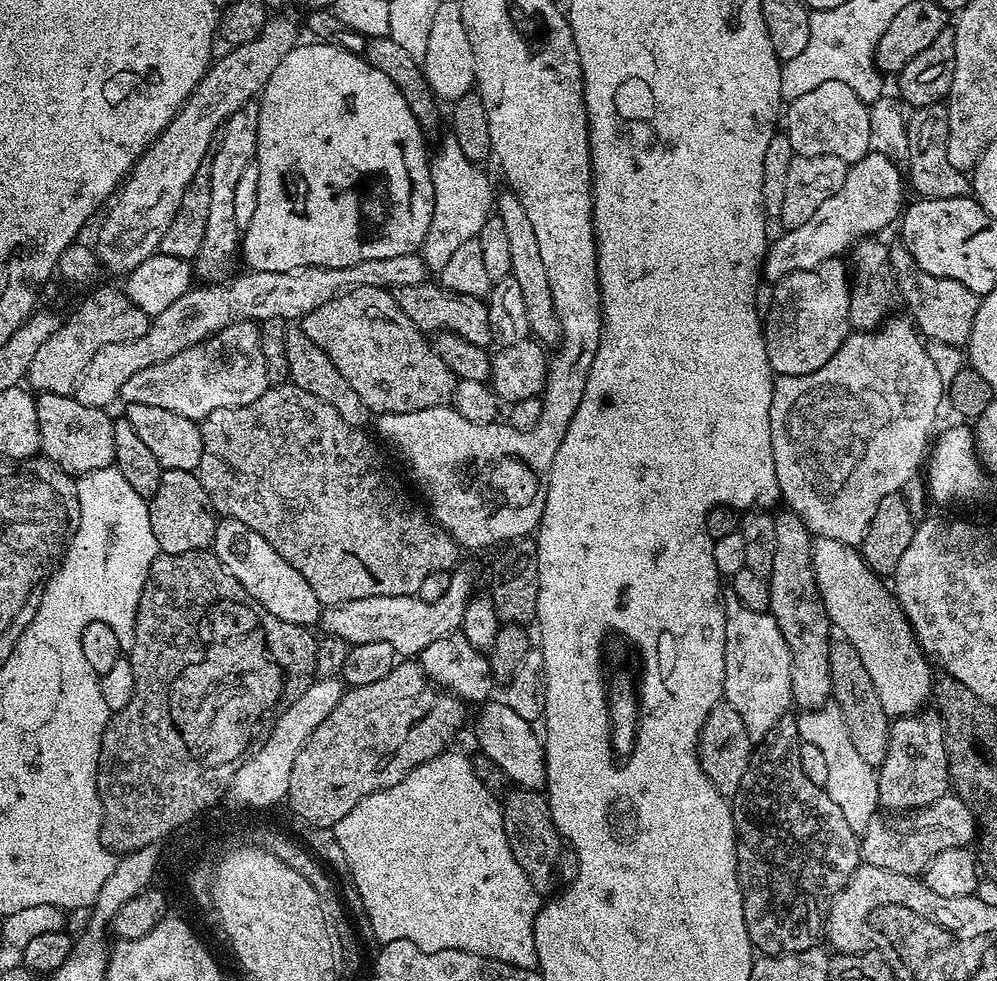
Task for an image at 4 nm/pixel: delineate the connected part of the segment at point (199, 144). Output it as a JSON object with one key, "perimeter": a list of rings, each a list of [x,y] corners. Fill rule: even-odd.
{"perimeter":[[[276,14],[265,24],[258,38],[229,47],[228,53],[209,67],[178,114],[140,155],[140,161],[128,173],[118,195],[103,213],[104,221],[94,241],[101,269],[109,268],[114,275],[124,278],[146,262],[146,258],[160,252],[162,234],[170,230],[170,222],[174,222],[174,214],[178,214],[178,206],[182,206],[182,194],[186,194],[186,186],[190,186],[194,174],[198,174],[198,166],[209,159],[224,121],[234,110],[259,97],[278,62],[282,62],[297,43],[295,22],[288,14]]]}

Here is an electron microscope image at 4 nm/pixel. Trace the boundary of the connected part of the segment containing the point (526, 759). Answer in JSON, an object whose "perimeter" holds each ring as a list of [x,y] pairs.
{"perimeter":[[[485,703],[479,709],[480,717],[476,720],[476,740],[480,743],[479,751],[503,770],[517,789],[540,792],[548,783],[541,733],[537,729],[536,732],[532,729],[535,728],[533,721],[520,717],[515,710],[510,710],[508,704],[492,703]]]}

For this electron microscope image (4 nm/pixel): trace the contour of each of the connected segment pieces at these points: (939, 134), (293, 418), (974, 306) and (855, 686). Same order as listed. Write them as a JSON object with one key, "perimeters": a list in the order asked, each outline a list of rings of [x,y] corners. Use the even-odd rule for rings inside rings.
{"perimeters":[[[[941,102],[915,109],[907,117],[907,127],[912,130],[916,128],[916,133],[911,133],[910,151],[907,153],[907,156],[909,156],[906,176],[910,181],[911,191],[913,188],[916,191],[915,195],[925,200],[958,198],[959,196],[969,195],[969,177],[961,169],[955,168],[948,157],[947,103]],[[910,179],[912,179],[912,184]]],[[[285,382],[270,386],[262,394],[262,398],[254,398],[246,406],[227,408],[226,410],[214,410],[214,414],[206,414],[204,420],[199,421],[202,434],[202,462],[198,469],[198,475],[206,494],[210,494],[210,502],[216,507],[221,517],[231,518],[242,522],[250,530],[258,530],[306,582],[310,582],[310,590],[319,598],[321,605],[344,604],[348,600],[357,600],[367,596],[414,596],[418,586],[422,586],[422,578],[426,574],[435,572],[452,572],[457,567],[456,559],[462,555],[456,539],[444,531],[431,515],[423,507],[419,508],[410,497],[404,493],[404,488],[396,484],[392,476],[384,473],[384,456],[380,448],[367,435],[365,429],[352,428],[350,422],[342,422],[342,414],[334,410],[322,398],[314,398],[306,390],[291,382]]],[[[889,247],[888,261],[894,270],[903,307],[908,307],[907,315],[921,337],[938,344],[967,345],[970,326],[974,326],[974,314],[978,314],[981,297],[966,286],[962,286],[962,282],[926,274],[926,270],[922,270],[922,266],[914,262],[914,254],[910,254],[910,250],[906,247]]],[[[836,638],[829,643],[828,657],[830,658],[830,682],[832,683],[831,699],[842,710],[842,718],[846,718],[846,730],[850,730],[850,742],[862,754],[865,762],[879,769],[886,758],[888,749],[888,726],[890,717],[888,711],[878,702],[878,690],[874,690],[874,682],[870,682],[870,674],[866,674],[866,665],[858,658],[858,650],[850,646],[843,638]]]]}

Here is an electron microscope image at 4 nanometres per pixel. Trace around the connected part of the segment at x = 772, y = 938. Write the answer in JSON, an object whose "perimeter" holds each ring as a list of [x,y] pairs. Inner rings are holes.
{"perimeter":[[[789,714],[778,718],[774,726],[770,729],[770,734],[766,734],[752,749],[752,756],[748,759],[748,769],[746,774],[742,774],[742,786],[738,786],[735,796],[731,797],[732,817],[734,818],[734,830],[736,831],[736,865],[740,875],[740,889],[742,890],[742,910],[744,911],[744,921],[746,930],[750,934],[750,942],[757,953],[766,956],[781,956],[791,952],[801,952],[817,947],[825,939],[828,926],[828,911],[836,901],[836,896],[850,882],[850,878],[856,873],[857,868],[862,863],[860,855],[860,841],[858,833],[846,823],[842,810],[830,798],[830,794],[824,791],[821,785],[810,782],[806,774],[802,774],[802,762],[800,761],[800,735],[798,734],[798,724],[796,716]]]}

